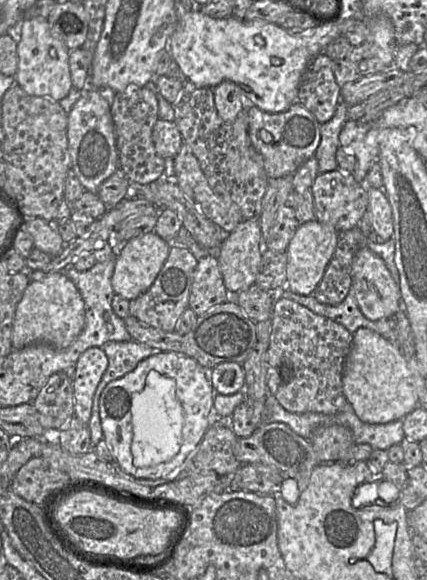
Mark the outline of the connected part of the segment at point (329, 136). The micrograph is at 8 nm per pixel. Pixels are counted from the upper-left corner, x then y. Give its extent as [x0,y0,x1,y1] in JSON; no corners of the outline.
[314,101,349,174]

